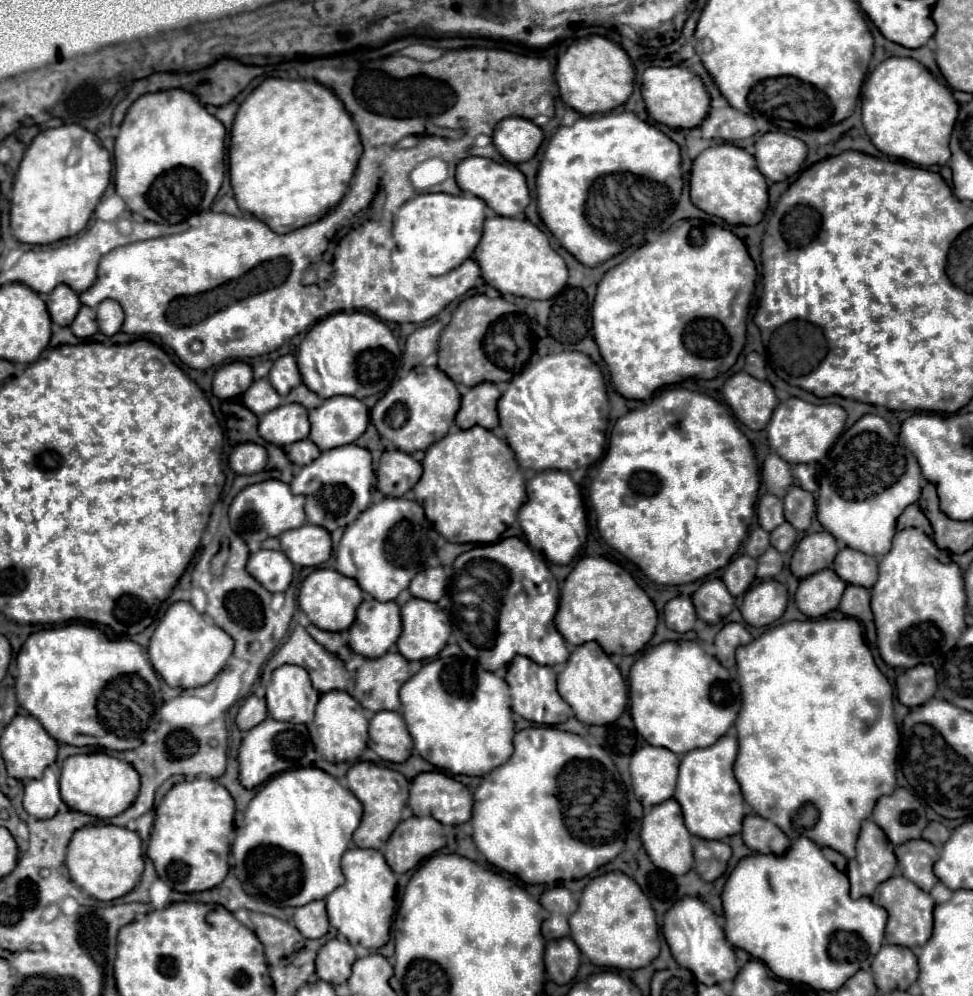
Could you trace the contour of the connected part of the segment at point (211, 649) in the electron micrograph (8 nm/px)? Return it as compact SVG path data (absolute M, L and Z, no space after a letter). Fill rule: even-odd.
M180 601L170 605L166 615L160 619L148 645L148 657L166 685L190 689L210 683L218 671L226 667L232 647L232 639L220 627L212 625L212 621L206 615L200 615L190 603Z

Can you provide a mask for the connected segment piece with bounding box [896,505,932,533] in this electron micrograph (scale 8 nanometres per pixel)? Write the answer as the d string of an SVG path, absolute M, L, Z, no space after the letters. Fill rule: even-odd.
M910 505L910 507L898 517L896 529L902 531L902 529L908 529L908 527L918 527L918 529L924 529L926 533L932 533L928 519L926 519L926 515L920 511L918 505Z

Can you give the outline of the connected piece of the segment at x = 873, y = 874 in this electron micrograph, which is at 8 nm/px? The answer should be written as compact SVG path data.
M872 819L862 821L856 845L856 861L860 865L864 895L870 895L882 881L892 877L894 873L896 867L894 845L888 841L884 831Z

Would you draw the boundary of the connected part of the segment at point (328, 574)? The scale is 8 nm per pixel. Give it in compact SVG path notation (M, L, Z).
M314 569L302 583L298 593L298 605L308 615L308 619L324 631L346 631L354 617L356 607L362 603L362 589L356 585L356 579L344 577L334 569Z

